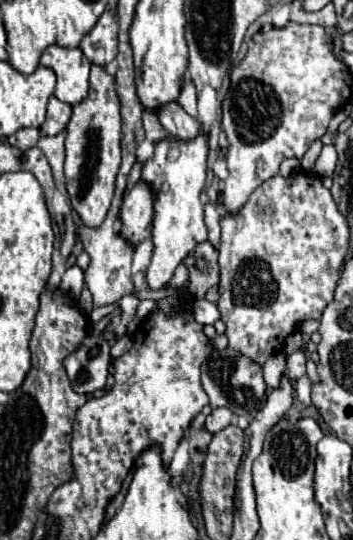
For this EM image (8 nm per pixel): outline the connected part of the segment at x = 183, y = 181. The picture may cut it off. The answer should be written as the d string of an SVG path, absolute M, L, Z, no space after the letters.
M199 134L191 142L179 140L165 140L155 144L153 160L145 162L141 170L141 180L149 184L153 192L153 256L151 264L145 272L147 286L151 290L165 288L175 268L181 260L203 240L207 240L207 228L203 222L203 204L199 194L205 186L205 172L207 172L207 138Z

